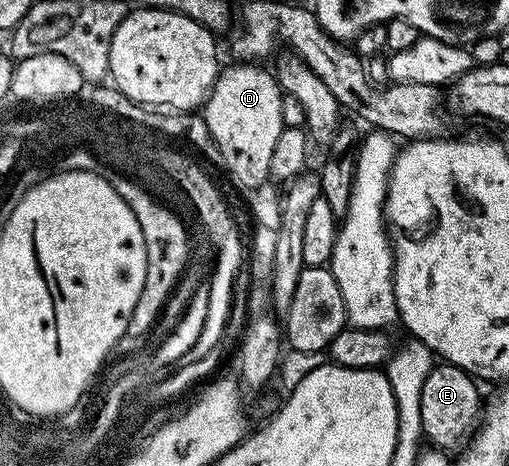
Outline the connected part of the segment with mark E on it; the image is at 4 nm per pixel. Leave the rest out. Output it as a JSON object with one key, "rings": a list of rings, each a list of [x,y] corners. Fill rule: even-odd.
{"rings":[[[445,362],[435,363],[424,382],[424,390],[420,390],[422,434],[433,447],[443,450],[466,447],[480,423],[480,413],[484,407],[483,397],[478,397],[477,386],[475,377],[463,368]]]}

